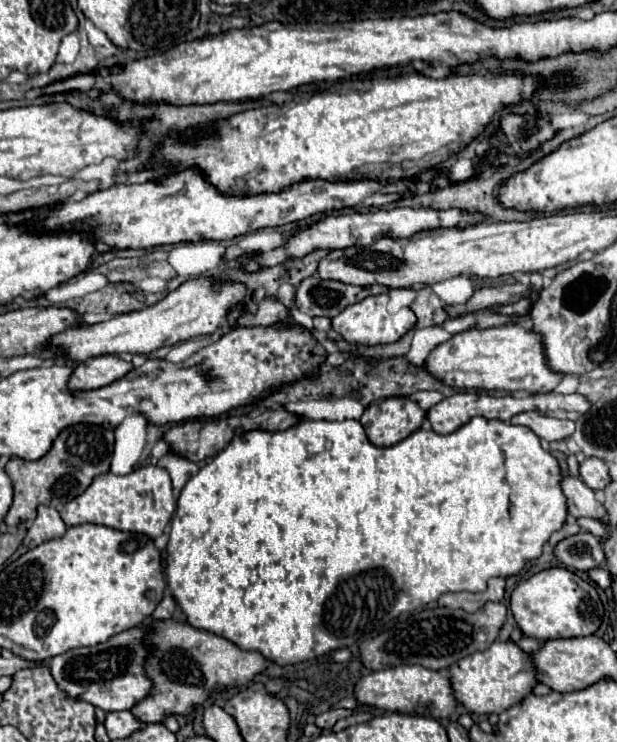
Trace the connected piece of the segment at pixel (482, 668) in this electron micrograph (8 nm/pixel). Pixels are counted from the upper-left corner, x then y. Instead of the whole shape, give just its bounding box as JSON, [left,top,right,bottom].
[448,641,536,715]

